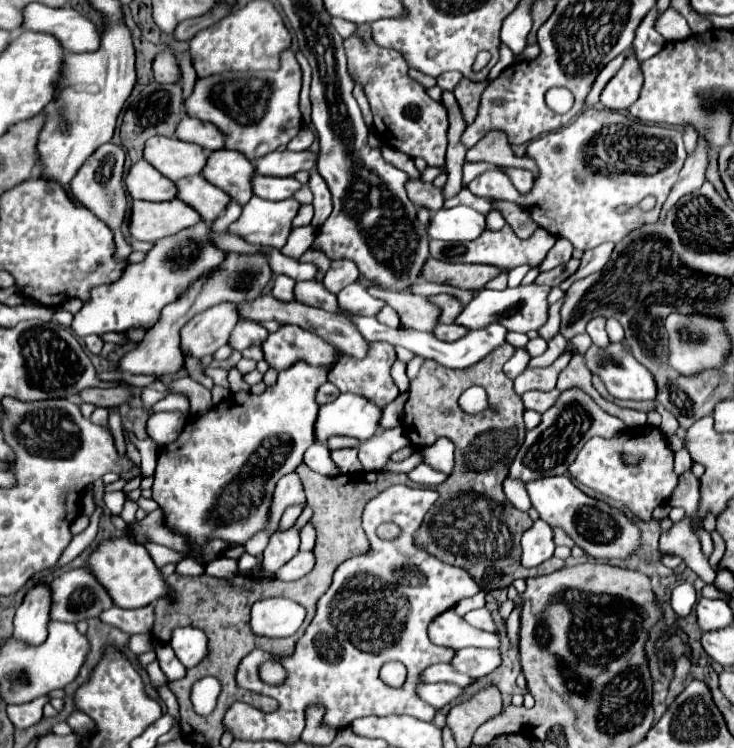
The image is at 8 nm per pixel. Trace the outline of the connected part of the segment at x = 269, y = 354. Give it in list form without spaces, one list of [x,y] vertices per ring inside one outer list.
[[[281,325],[279,331],[269,333],[265,343],[261,345],[265,361],[277,371],[287,369],[295,363],[295,359],[305,359],[309,365],[327,365],[343,355],[333,345],[323,341],[321,337],[297,327],[297,325]]]

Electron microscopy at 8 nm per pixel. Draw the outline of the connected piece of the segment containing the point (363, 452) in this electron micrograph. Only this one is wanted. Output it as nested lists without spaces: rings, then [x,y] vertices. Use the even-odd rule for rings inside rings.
[[[401,424],[383,431],[377,431],[371,439],[359,443],[359,461],[365,471],[379,471],[389,461],[389,455],[411,441]]]

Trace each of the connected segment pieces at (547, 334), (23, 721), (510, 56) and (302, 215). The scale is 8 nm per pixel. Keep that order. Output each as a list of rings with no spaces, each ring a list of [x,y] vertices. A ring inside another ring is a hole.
[[[563,299],[561,301],[557,301],[555,305],[551,305],[551,315],[549,315],[549,321],[539,329],[539,337],[543,337],[545,341],[549,341],[551,339],[551,335],[553,333],[557,333],[559,331],[559,307],[561,307],[561,303],[563,303]]]
[[[47,695],[37,697],[29,703],[21,703],[21,705],[7,705],[7,715],[11,723],[15,725],[15,729],[29,729],[41,721],[45,703],[49,703]]]
[[[501,42],[500,44],[500,58],[496,65],[491,69],[488,75],[488,81],[491,82],[496,79],[509,65],[514,62],[514,54],[512,51]]]
[[[301,205],[299,207],[299,215],[295,215],[295,223],[293,227],[309,225],[313,219],[314,208],[311,205]]]

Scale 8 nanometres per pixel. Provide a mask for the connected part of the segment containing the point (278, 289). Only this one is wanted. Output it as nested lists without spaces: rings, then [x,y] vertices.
[[[277,275],[275,277],[275,285],[273,285],[273,291],[271,295],[279,301],[295,301],[295,295],[293,295],[293,287],[295,287],[295,281],[287,275]]]

